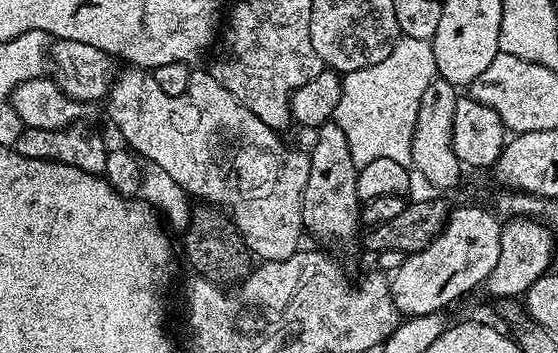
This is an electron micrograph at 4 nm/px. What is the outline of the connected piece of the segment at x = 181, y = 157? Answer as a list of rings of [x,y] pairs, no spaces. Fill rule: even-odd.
[[[129,67],[126,70],[122,77],[120,74],[113,84],[110,85],[107,94],[109,117],[113,120],[114,127],[121,132],[122,139],[126,141],[124,144],[138,158],[163,167],[163,171],[167,171],[167,175],[171,175],[171,179],[175,179],[175,183],[179,183],[179,187],[185,190],[190,198],[196,199],[198,197],[201,200],[198,202],[208,203],[210,206],[216,207],[222,213],[228,215],[235,223],[235,227],[243,235],[243,239],[254,258],[261,261],[278,261],[279,259],[287,259],[291,254],[298,252],[299,246],[302,244],[302,242],[300,243],[301,237],[303,238],[303,187],[307,187],[307,175],[311,172],[308,152],[304,148],[302,150],[292,149],[291,146],[284,145],[281,142],[282,134],[278,130],[267,127],[267,123],[263,123],[263,119],[259,119],[259,115],[255,115],[250,109],[243,107],[243,103],[239,103],[239,99],[235,99],[235,95],[231,95],[231,91],[227,91],[227,87],[223,87],[215,80],[212,72],[205,71],[205,73],[199,73],[199,71],[193,71],[185,92],[172,97],[171,95],[164,94],[159,89],[159,85],[153,78],[152,72],[136,67]]]

